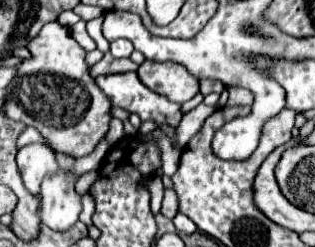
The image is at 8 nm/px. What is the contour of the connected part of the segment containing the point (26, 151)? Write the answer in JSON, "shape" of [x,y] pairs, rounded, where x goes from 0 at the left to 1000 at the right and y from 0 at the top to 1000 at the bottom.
{"shape":[[[111,575],[60,599],[54,615],[54,672],[73,713],[79,761],[124,794],[124,745],[149,696],[175,696],[181,640],[168,599],[156,599],[143,575]]]}

